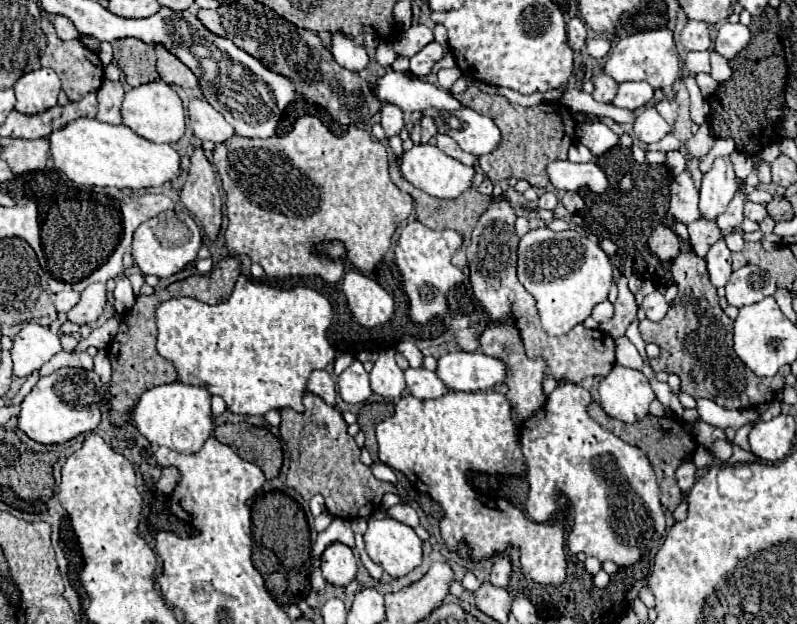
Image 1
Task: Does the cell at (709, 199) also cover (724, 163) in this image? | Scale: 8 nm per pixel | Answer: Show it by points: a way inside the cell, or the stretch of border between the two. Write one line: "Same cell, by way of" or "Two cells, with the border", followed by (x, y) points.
Same cell, by way of (706, 192)

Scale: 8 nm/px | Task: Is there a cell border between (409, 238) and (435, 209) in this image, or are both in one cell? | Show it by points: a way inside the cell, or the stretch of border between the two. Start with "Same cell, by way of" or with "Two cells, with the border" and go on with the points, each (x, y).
Two cells, with the border (414, 218), (417, 218), (418, 222), (427, 226), (430, 230), (452, 229), (461, 232), (464, 239), (463, 246), (451, 259), (451, 263), (457, 267)

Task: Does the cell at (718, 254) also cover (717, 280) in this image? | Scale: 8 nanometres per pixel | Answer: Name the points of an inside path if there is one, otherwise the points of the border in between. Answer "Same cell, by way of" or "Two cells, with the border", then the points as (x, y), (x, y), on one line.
Same cell, by way of (714, 265)

